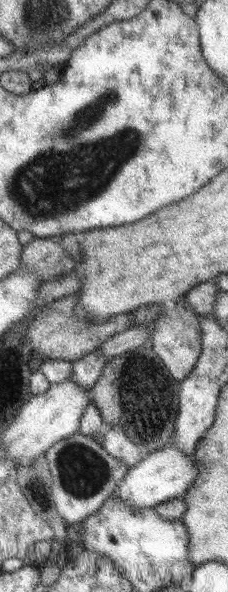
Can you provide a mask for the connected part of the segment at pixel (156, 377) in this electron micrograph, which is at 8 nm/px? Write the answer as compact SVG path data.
M141 346L107 362L88 398L100 411L106 426L121 425L125 435L149 452L172 440L178 414L179 382L162 365L154 351Z

